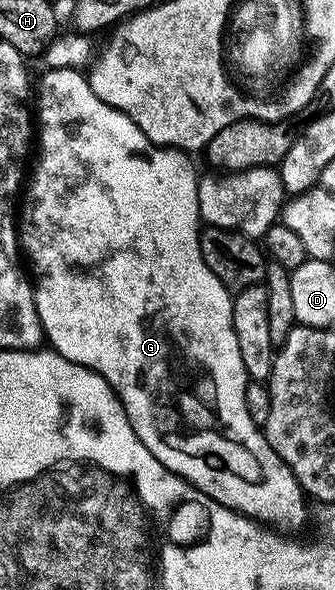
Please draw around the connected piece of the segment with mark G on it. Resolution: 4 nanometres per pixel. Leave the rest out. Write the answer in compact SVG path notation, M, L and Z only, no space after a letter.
M57 67L43 73L45 75L41 77L40 84L37 87L35 84L34 87L34 115L38 120L40 156L36 159L36 168L33 171L31 168L30 178L18 207L18 247L30 268L32 296L36 302L36 312L47 346L66 357L66 361L74 361L91 371L97 371L111 385L126 413L128 426L134 429L138 441L142 441L144 445L144 450L149 451L152 458L159 460L163 467L169 467L175 475L181 475L191 487L197 487L203 495L218 501L226 509L236 511L247 519L255 519L268 529L275 528L280 533L298 530L308 519L308 507L304 504L306 492L294 477L294 473L282 461L282 457L278 457L278 453L270 449L268 438L247 412L244 394L250 378L242 363L238 337L235 336L234 323L231 321L234 295L222 285L222 281L218 281L218 277L214 277L210 265L206 265L202 257L202 220L196 188L198 174L196 175L191 161L188 160L191 158L182 150L153 144L137 124L126 117L126 113L106 105L106 101L102 101L98 93L90 89L88 82L82 81L81 72L77 68Z

